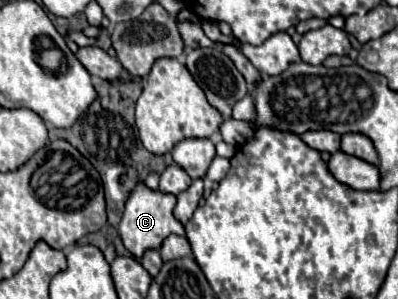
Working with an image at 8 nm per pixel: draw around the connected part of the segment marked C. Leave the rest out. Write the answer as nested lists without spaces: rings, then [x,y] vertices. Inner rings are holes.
[[[145,183],[135,185],[135,189],[127,197],[125,211],[123,211],[123,217],[121,217],[121,223],[119,223],[119,235],[123,239],[123,245],[129,249],[129,253],[133,257],[141,259],[145,249],[159,249],[159,245],[163,243],[163,239],[169,233],[185,235],[183,225],[173,217],[175,201],[177,199],[171,193],[161,193],[161,191],[149,189]]]

